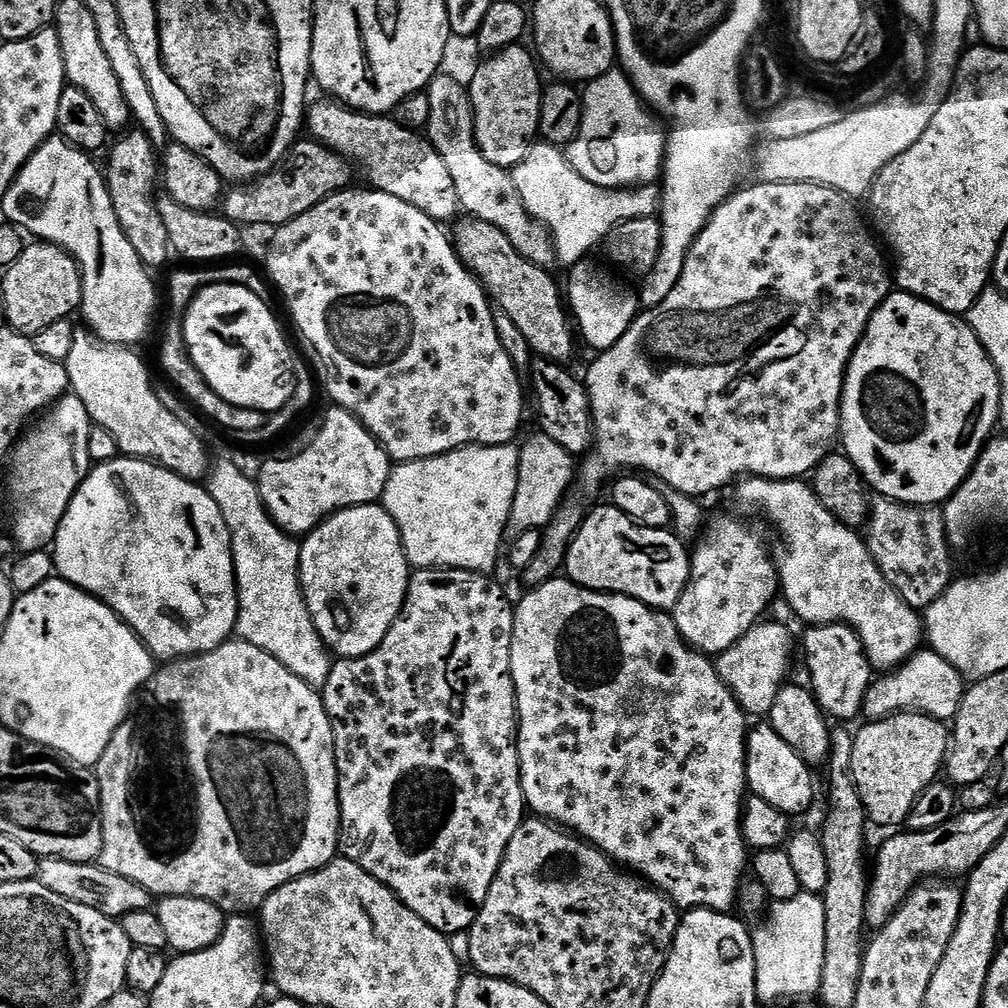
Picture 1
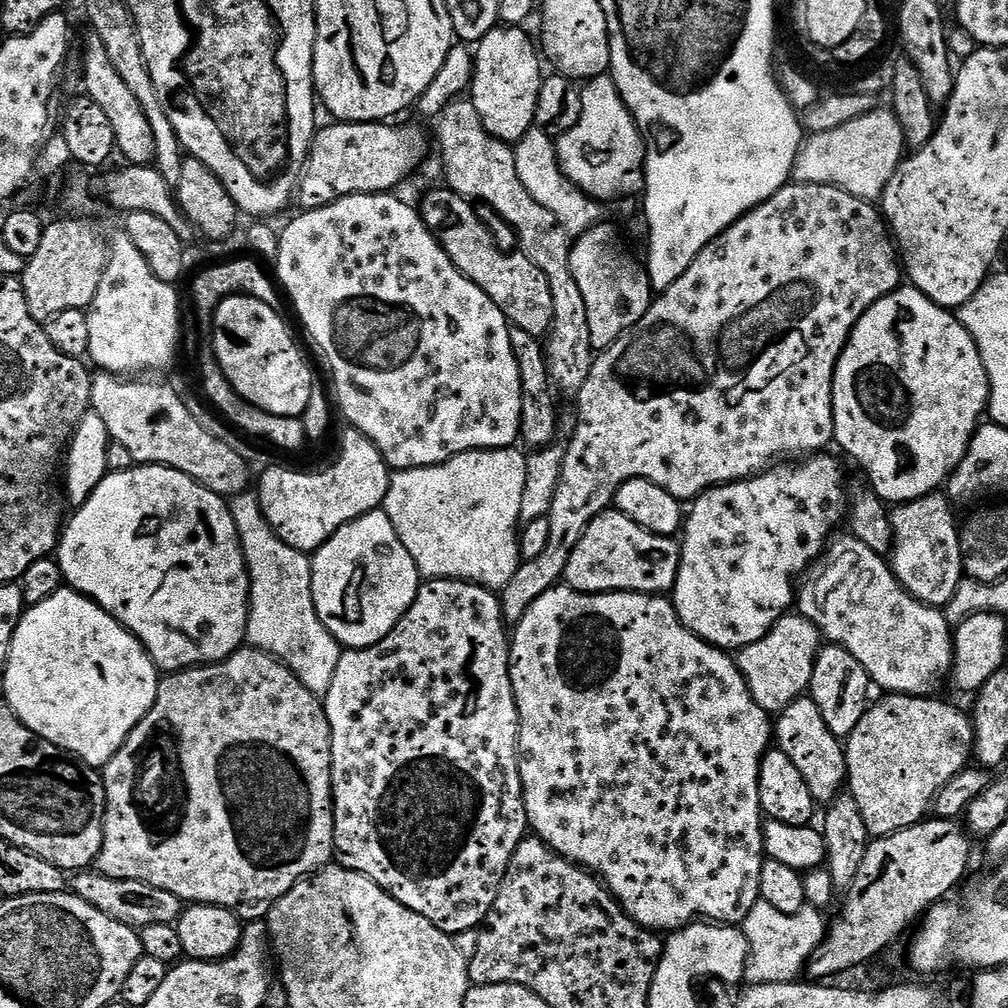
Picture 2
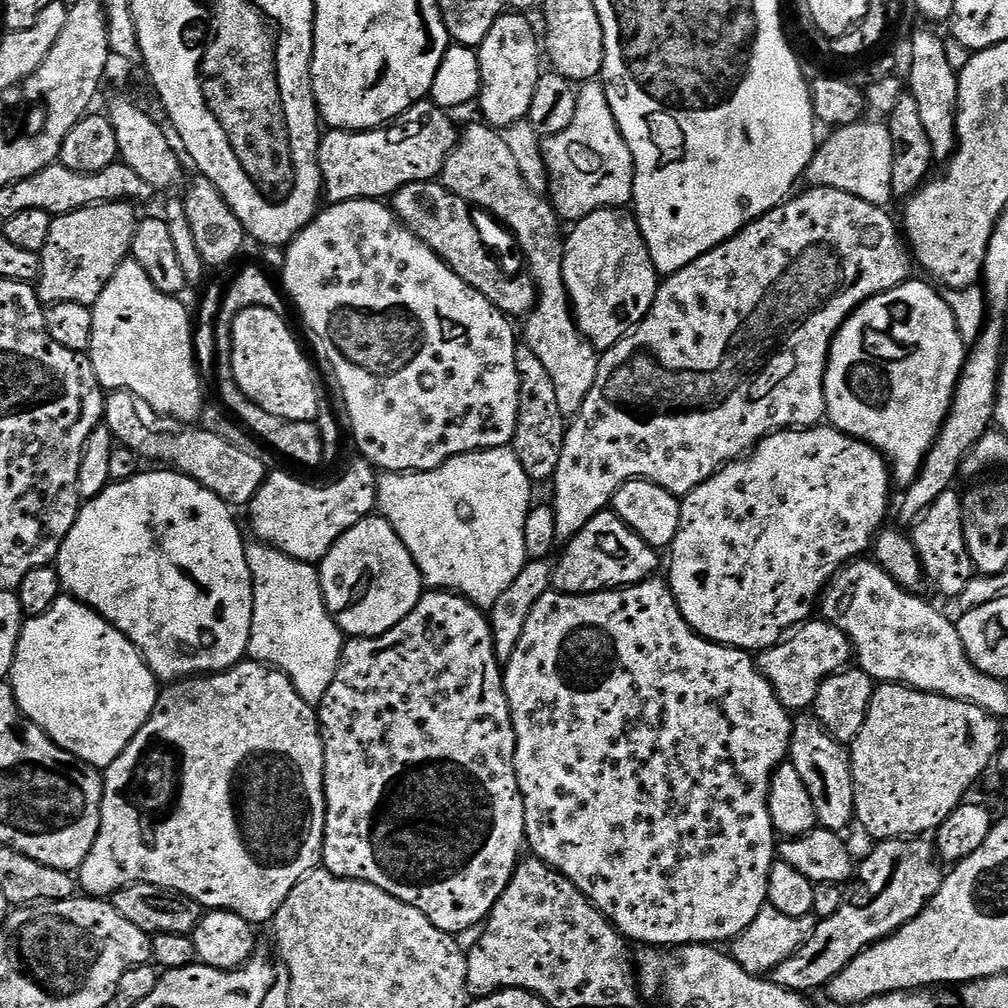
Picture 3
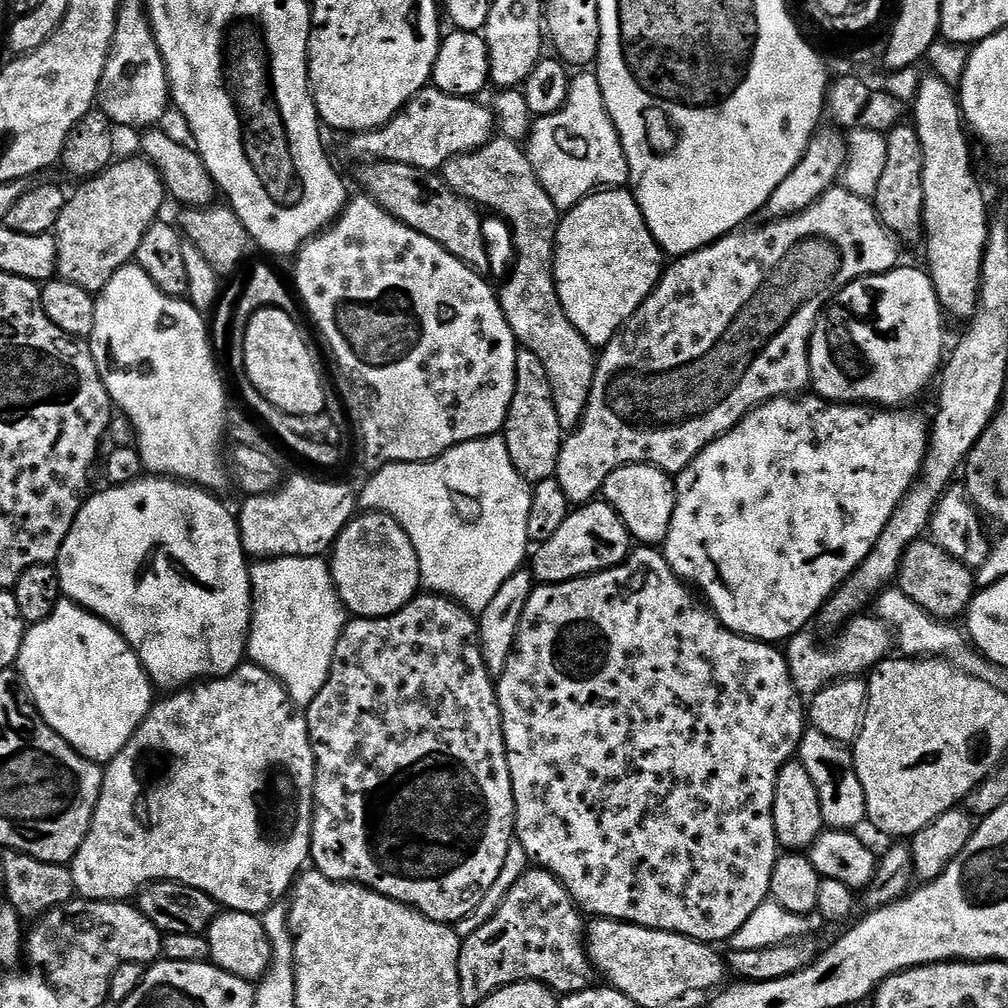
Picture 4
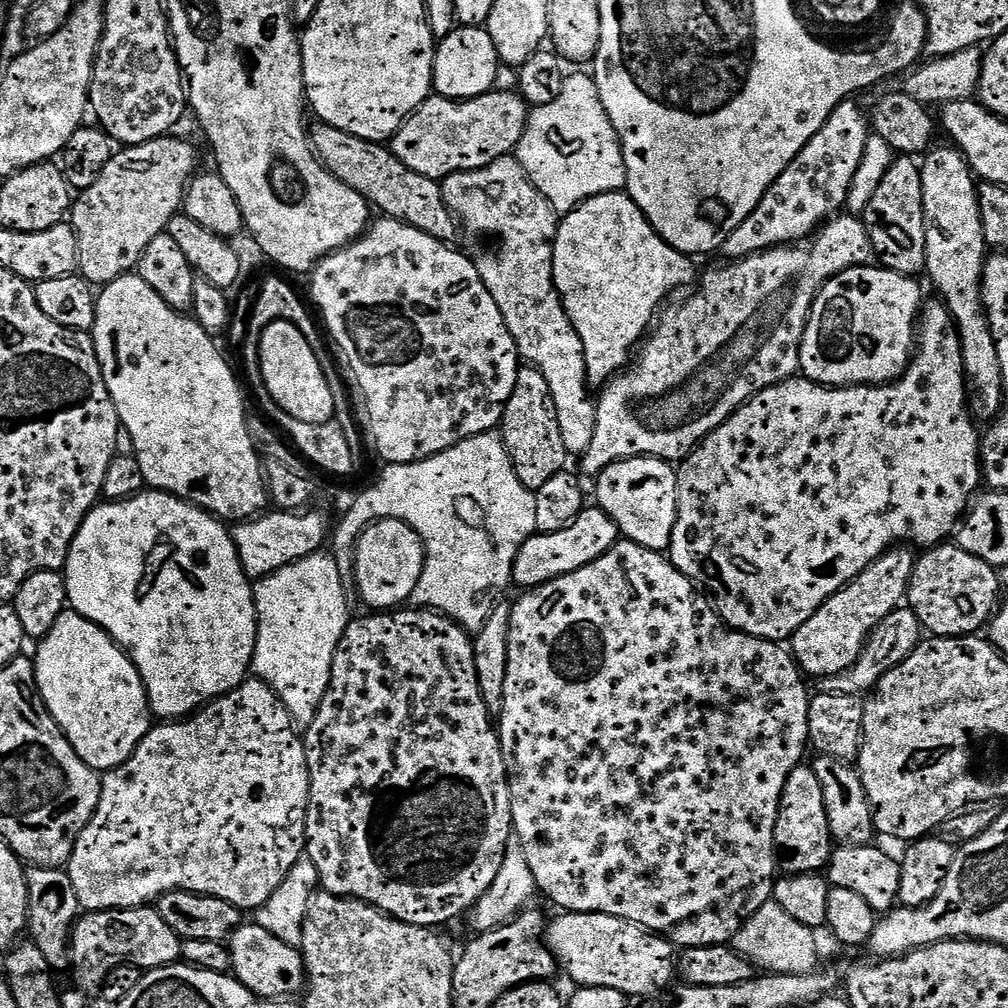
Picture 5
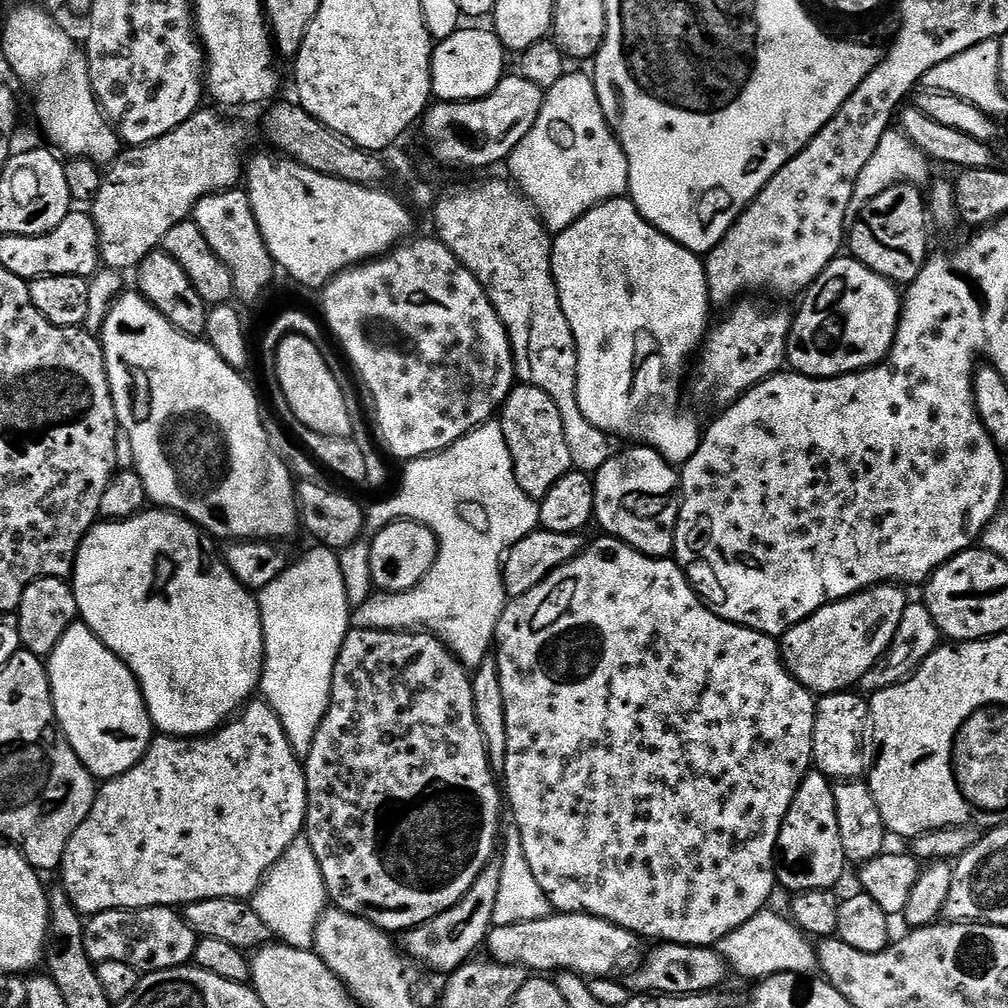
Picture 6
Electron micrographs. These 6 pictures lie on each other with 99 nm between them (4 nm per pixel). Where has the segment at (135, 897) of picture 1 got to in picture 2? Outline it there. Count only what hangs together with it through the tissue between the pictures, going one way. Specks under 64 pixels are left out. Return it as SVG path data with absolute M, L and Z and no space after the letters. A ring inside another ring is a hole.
M84 870L73 875L70 888L74 895L82 898L82 902L90 902L90 906L102 910L102 914L137 930L146 926L175 924L186 907L185 901L170 894L170 890L158 890L158 886L150 886L146 882L101 876L96 870Z

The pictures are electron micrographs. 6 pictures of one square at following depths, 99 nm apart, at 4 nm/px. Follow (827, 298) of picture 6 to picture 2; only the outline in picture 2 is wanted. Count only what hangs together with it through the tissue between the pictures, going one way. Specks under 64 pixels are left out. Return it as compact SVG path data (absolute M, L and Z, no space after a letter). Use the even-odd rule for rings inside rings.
M901 286L889 296L883 296L874 306L862 314L862 318L853 326L848 339L848 345L836 363L834 378L832 379L832 409L834 410L834 437L835 443L840 443L840 448L848 456L853 456L864 467L868 475L871 491L875 492L881 500L889 505L908 504L923 496L933 495L937 490L945 487L946 481L952 471L962 462L966 450L972 441L972 435L982 423L988 407L988 375L982 366L982 358L978 354L978 346L971 334L961 326L959 319L949 309L938 306L926 294L911 286Z

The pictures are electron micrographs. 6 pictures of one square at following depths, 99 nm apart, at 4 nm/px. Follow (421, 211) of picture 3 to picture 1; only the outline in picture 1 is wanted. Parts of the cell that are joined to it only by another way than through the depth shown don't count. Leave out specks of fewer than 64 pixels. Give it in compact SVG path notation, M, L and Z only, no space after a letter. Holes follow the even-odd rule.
M464 218L456 228L456 236L454 232L454 247L460 261L483 284L495 307L506 310L506 314L518 322L518 330L522 330L526 342L530 342L533 353L545 360L568 362L576 352L578 336L566 311L561 285L560 288L556 285L553 273L518 254L508 235L485 220Z

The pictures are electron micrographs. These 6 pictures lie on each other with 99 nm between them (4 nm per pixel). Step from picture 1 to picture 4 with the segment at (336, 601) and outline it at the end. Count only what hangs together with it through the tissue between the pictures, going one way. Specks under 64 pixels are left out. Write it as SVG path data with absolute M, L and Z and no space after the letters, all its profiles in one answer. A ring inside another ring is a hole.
M368 510L352 519L330 549L330 567L340 601L356 618L378 620L382 616L393 616L422 588L418 554L406 530L387 512Z

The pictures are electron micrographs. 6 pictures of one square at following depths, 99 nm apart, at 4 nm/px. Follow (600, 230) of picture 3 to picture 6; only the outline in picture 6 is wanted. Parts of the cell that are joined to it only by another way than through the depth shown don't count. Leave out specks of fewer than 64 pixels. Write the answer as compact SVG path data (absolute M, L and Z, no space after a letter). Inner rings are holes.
M628 198L608 200L604 204L591 208L582 218L578 218L566 231L559 233L552 241L552 277L558 290L558 298L562 302L562 314L566 314L566 322L570 322L570 330L574 334L576 343L576 357L578 358L578 406L582 414L598 430L616 436L629 436L629 441L639 442L641 445L652 448L673 466L683 466L696 453L700 445L702 424L699 424L688 412L680 409L680 379L684 371L689 371L694 357L699 353L704 337L710 331L708 320L708 279L704 269L704 260L686 246L674 242L666 234L662 234L647 218L642 215L636 205Z

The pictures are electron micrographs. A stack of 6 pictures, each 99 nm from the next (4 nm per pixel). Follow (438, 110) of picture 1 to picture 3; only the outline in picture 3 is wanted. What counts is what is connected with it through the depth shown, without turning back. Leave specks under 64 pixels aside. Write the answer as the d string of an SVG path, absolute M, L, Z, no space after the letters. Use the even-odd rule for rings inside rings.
M479 122L480 124L472 124L469 126L465 132L457 139L455 148L448 155L448 159L444 162L444 167L442 169L443 179L446 181L449 188L456 190L461 186L459 184L468 184L468 188L489 208L492 212L497 212L498 215L504 216L504 220L509 224L510 227L516 231L516 240L520 243L520 248L524 251L524 256L528 259L527 271L532 277L532 283L536 286L536 299L532 306L532 311L528 313L526 319L523 321L524 332L522 328L522 336L526 343L534 350L534 354L538 354L538 358L542 361L542 366L546 366L547 372L550 374L550 378L554 378L554 394L558 394L558 410L562 410L562 414L565 418L575 417L576 413L579 412L582 402L586 402L586 394L590 394L590 386L594 386L594 378L598 374L598 366L600 365L600 356L598 355L597 349L594 347L593 341L589 340L587 336L581 332L578 325L576 325L576 318L572 311L572 302L568 298L568 287L564 281L564 241L566 239L565 233L562 231L560 233L560 220L556 217L556 212L552 209L552 204L550 201L544 197L537 189L532 188L526 182L526 178L522 174L522 170L518 168L518 158L514 158L514 154L510 150L510 146L504 141L503 135L497 129L489 126L487 123Z

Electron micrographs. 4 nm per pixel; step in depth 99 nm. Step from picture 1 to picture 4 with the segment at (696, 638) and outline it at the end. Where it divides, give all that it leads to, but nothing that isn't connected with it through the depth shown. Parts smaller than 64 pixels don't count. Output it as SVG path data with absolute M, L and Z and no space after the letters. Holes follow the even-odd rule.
M804 394L799 398L773 398L752 409L735 428L731 428L729 432L707 444L690 462L690 466L683 468L675 477L676 505L668 537L664 539L662 545L664 556L668 559L673 572L689 585L697 584L704 591L703 599L716 619L740 636L761 642L787 642L797 632L805 631L809 627L812 615L819 608L821 611L832 599L839 589L836 587L847 576L851 577L872 553L872 545L890 522L894 510L908 492L912 481L920 475L930 432L926 422L924 424L904 411L908 410L869 411L864 406L841 404L825 400L815 394Z

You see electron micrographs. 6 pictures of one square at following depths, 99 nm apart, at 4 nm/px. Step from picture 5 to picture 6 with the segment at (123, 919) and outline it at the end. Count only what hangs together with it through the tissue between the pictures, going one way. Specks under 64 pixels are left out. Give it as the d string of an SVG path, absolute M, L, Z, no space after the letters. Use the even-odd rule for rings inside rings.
M176 908L106 910L87 917L84 925L86 954L93 962L126 962L144 974L191 965L197 939L196 931Z

